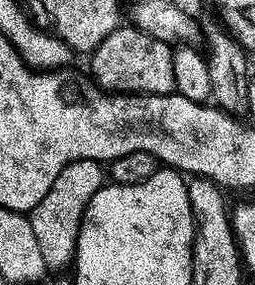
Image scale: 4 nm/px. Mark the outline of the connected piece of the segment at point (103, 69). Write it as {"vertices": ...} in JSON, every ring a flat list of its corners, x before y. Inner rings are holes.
{"vertices":[[122,24,88,58,89,69,98,86,115,93,172,93,175,90,173,49,170,42,147,36,132,24]]}

